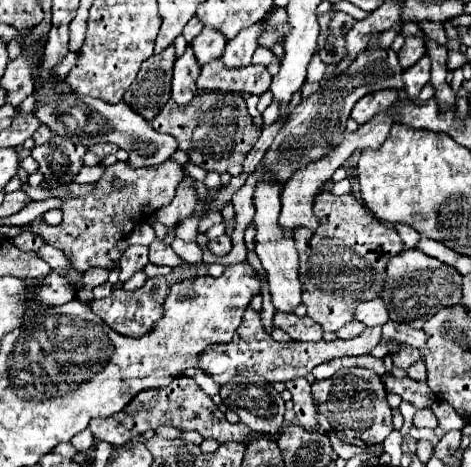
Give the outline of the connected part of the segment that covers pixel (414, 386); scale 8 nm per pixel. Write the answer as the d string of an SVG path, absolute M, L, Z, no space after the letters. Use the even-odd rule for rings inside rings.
M388 373L382 377L382 381L384 381L388 391L398 393L404 401L414 403L416 409L424 409L424 407L430 407L434 403L432 391L430 391L430 387L424 381L414 381L410 377L398 379L398 377L388 375Z

